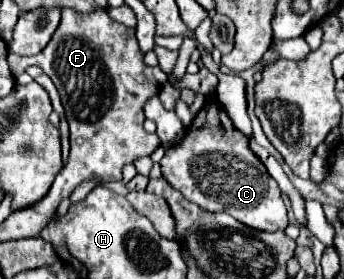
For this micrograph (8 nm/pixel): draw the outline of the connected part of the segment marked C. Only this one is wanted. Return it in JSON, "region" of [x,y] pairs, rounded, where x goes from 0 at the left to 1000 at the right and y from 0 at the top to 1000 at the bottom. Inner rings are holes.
{"region":[[[619,330],[596,344],[590,387],[561,423],[526,509],[491,530],[462,588],[480,645],[573,738],[608,760],[660,760],[741,824],[805,832],[834,817],[834,746],[805,652],[782,631],[753,559],[724,530],[724,487],[677,452]],[[631,602],[654,602],[654,624],[625,616]]]}

